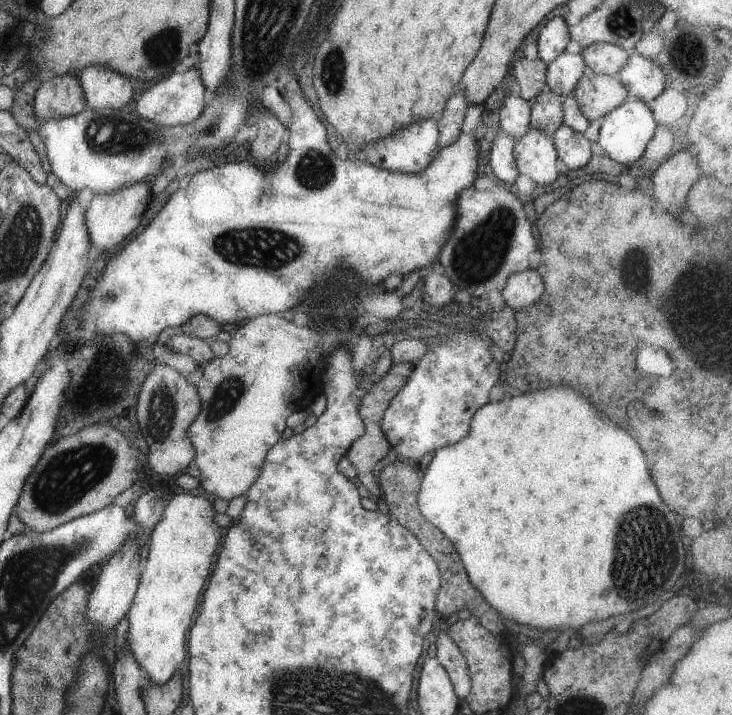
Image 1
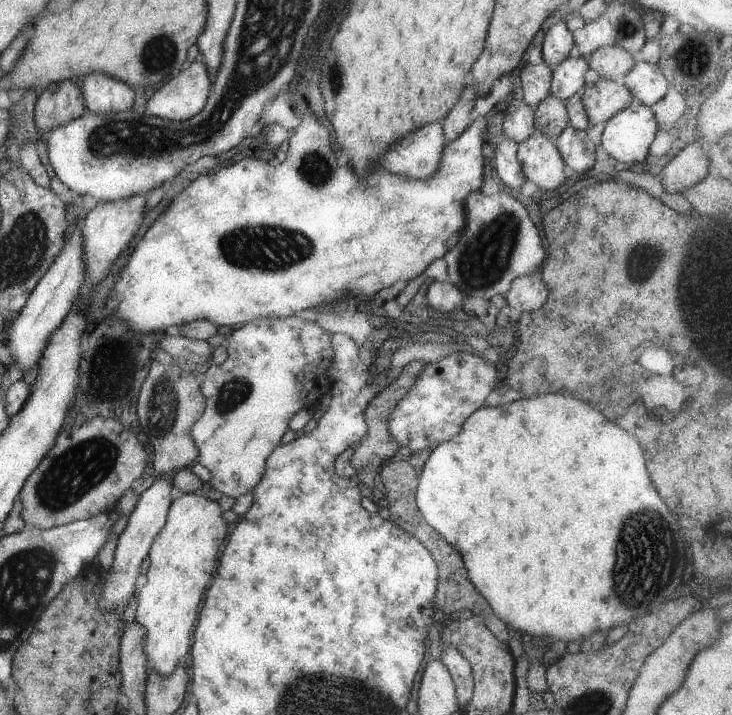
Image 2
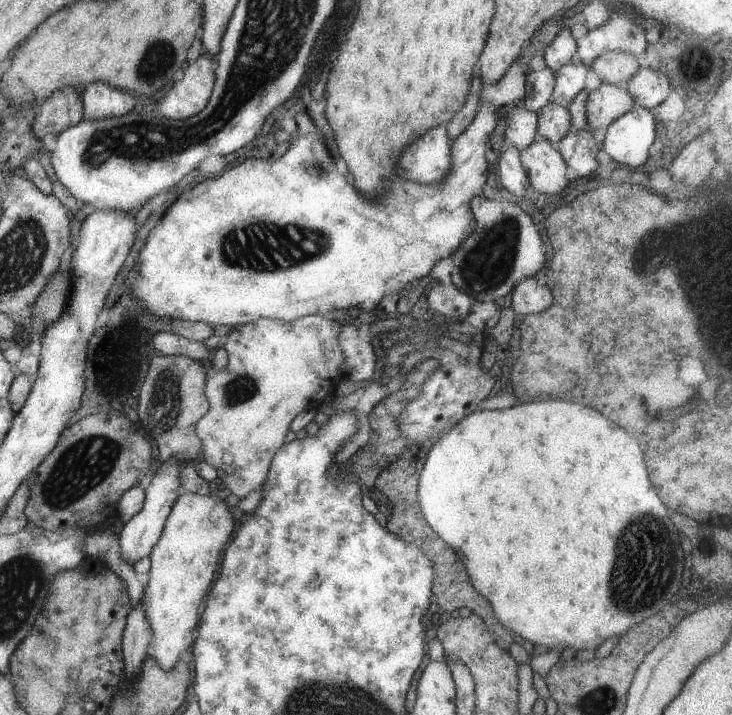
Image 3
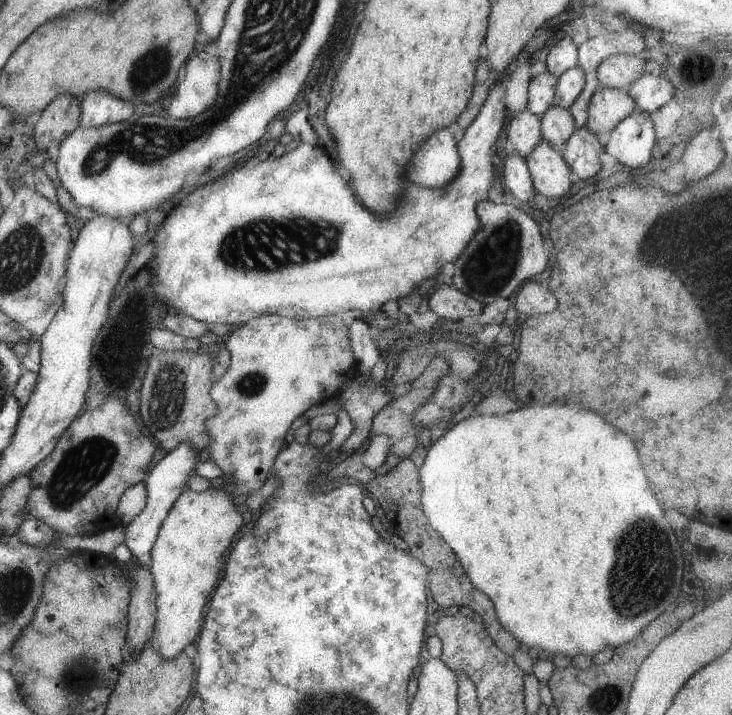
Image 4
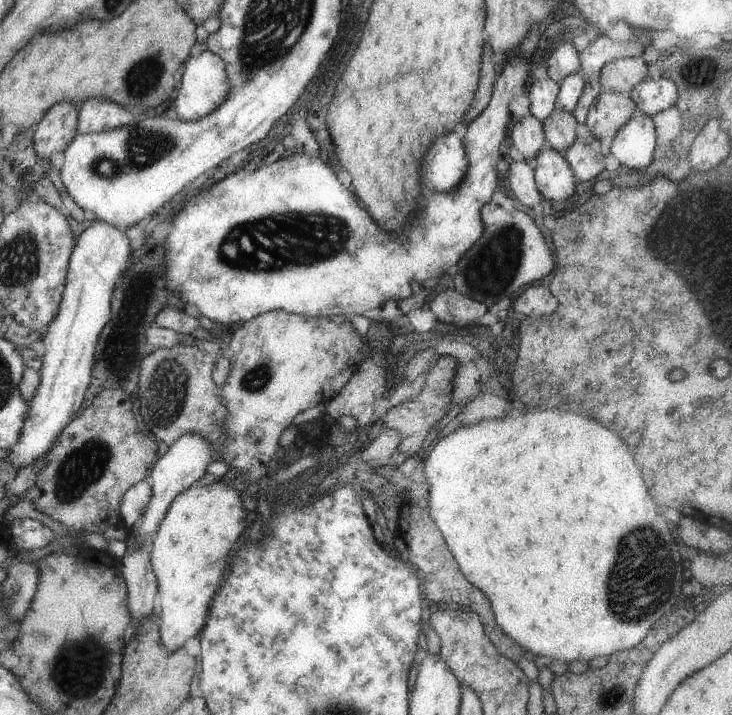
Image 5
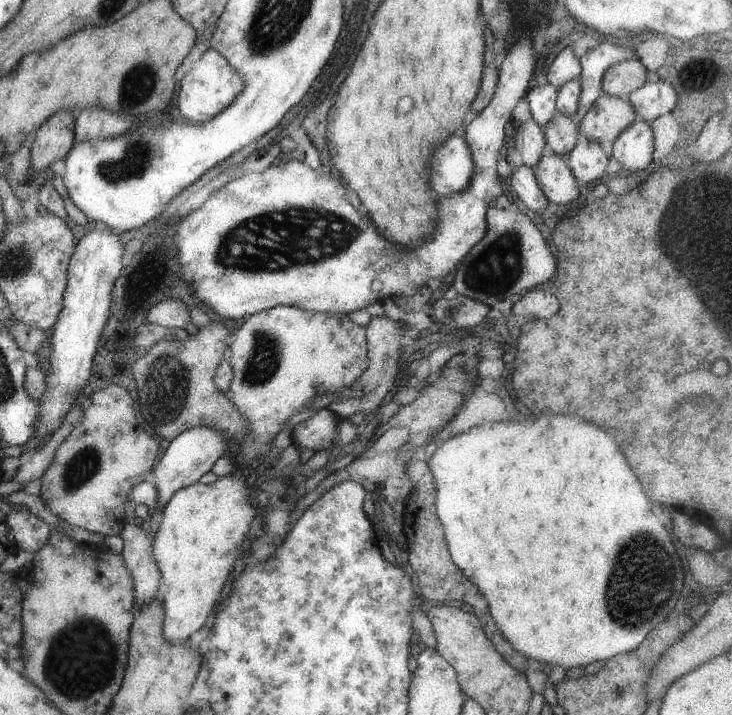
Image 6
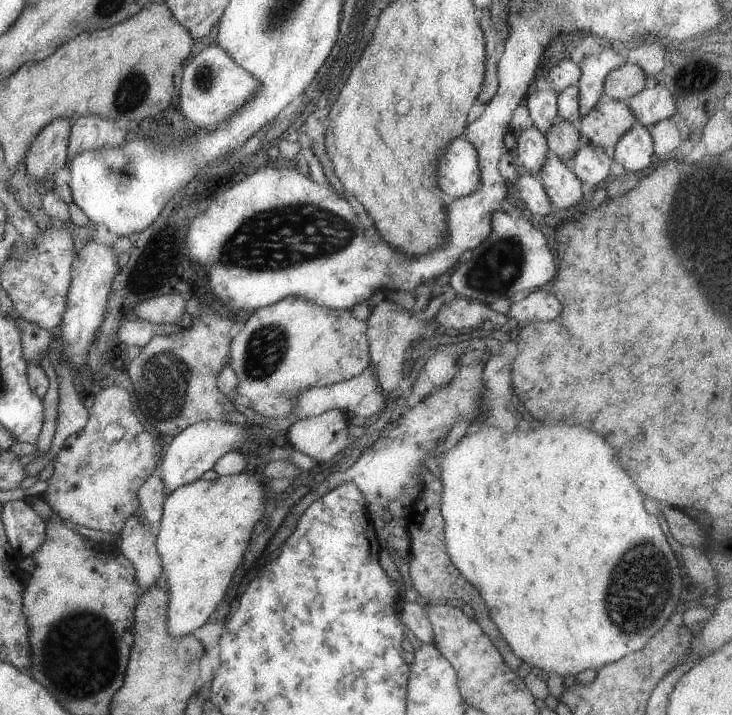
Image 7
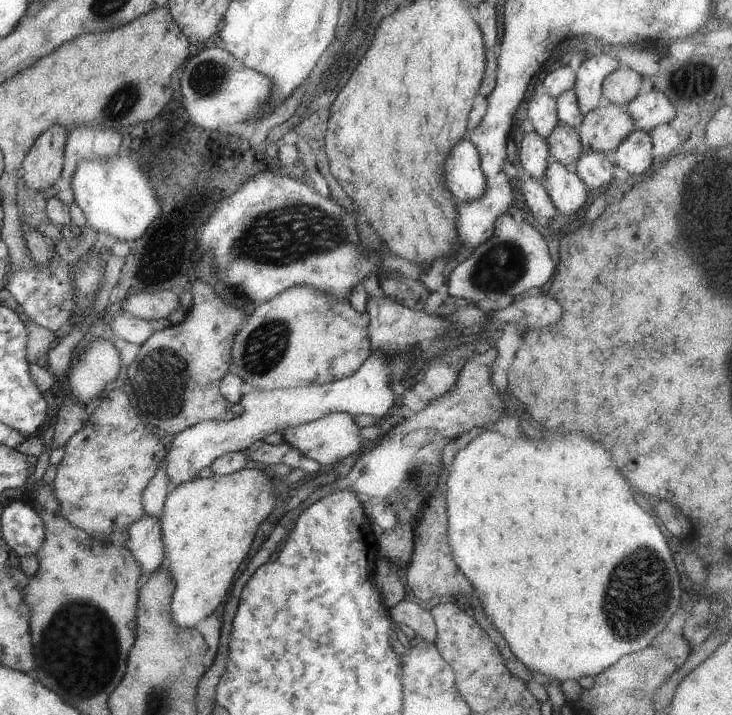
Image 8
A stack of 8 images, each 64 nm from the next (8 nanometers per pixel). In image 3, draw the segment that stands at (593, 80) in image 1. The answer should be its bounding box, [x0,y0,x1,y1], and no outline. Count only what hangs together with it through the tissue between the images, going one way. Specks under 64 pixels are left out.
[585,83,633,131]

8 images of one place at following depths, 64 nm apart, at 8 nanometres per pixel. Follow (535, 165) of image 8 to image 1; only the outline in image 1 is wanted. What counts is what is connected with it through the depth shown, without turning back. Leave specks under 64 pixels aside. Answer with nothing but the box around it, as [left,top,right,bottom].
[499,94,531,139]

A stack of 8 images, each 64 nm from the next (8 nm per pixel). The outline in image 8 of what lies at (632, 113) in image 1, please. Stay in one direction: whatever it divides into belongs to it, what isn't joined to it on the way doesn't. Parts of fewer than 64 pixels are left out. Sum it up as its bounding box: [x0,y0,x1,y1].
[612,131,653,176]

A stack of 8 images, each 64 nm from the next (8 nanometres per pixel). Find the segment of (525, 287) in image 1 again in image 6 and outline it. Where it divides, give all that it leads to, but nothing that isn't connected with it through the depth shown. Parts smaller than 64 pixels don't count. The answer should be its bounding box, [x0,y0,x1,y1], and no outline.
[512,288,559,318]

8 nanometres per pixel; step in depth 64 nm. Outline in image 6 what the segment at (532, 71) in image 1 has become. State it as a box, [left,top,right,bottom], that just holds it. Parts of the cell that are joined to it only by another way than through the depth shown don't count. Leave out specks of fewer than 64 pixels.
[523,82,558,127]

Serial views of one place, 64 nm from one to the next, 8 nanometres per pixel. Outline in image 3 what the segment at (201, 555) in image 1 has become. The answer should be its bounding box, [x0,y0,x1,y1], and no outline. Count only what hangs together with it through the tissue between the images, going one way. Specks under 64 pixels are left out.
[141,491,235,670]

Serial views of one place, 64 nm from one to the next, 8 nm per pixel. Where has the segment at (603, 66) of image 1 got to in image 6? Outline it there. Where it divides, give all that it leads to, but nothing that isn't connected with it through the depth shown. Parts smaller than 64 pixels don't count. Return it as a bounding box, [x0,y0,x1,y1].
[601,58,646,98]

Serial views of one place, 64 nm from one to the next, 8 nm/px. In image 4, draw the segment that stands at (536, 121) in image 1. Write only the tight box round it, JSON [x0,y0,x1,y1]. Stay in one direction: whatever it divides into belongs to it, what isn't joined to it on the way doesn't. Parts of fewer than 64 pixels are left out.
[540,104,574,149]

